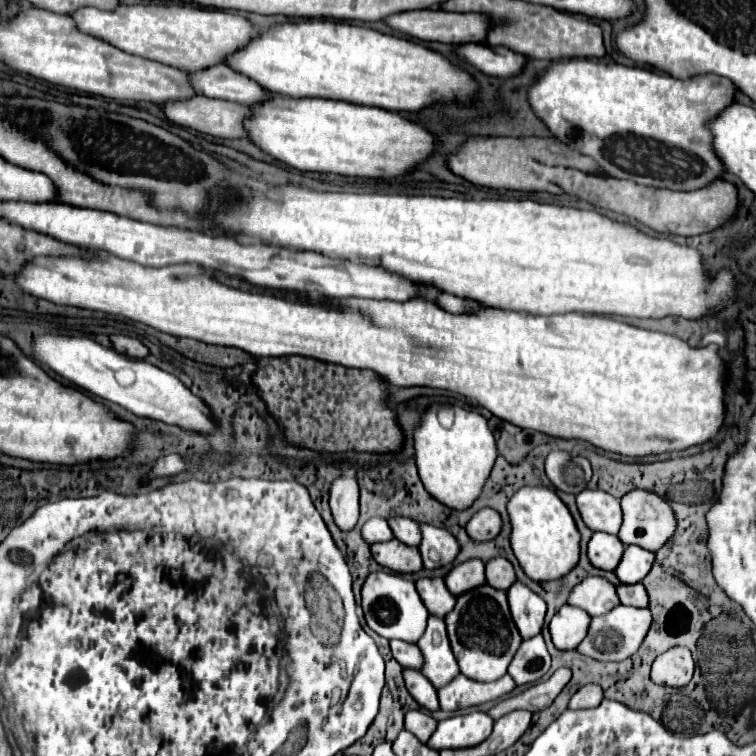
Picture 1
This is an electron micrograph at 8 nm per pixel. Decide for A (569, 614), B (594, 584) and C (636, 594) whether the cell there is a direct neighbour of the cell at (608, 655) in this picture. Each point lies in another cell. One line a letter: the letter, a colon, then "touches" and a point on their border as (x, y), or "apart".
A: touches (584, 633)
B: touches (606, 612)
C: touches (633, 605)

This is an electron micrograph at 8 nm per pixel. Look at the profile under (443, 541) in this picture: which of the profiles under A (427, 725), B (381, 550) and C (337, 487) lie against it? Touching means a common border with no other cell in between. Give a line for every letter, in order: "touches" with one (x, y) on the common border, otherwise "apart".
A: apart
B: touches (420, 556)
C: apart

